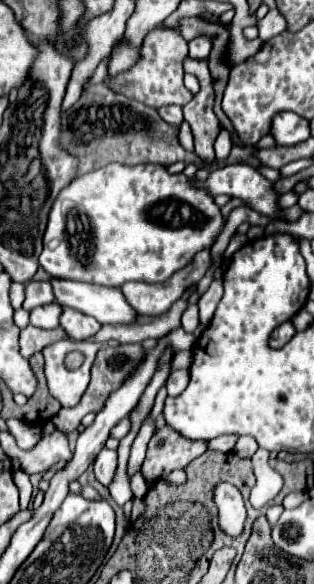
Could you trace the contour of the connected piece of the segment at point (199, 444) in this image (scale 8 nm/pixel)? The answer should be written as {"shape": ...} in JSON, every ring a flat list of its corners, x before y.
{"shape":[[164,425,152,435,148,443,142,475,148,483,152,483,162,473,184,469,188,463,200,457,206,449,208,449,208,441,186,439,180,433,176,433,172,427]]}

